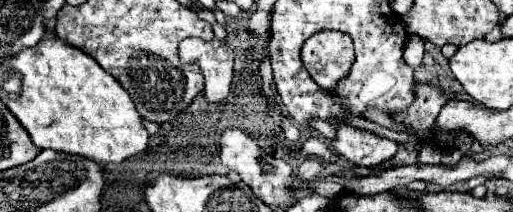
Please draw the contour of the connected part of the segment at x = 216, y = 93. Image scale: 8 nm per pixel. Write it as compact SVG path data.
M185 38L179 46L179 56L183 62L197 62L205 76L203 96L211 104L227 100L233 82L233 60L235 54L229 44L211 40L203 42L199 38Z

